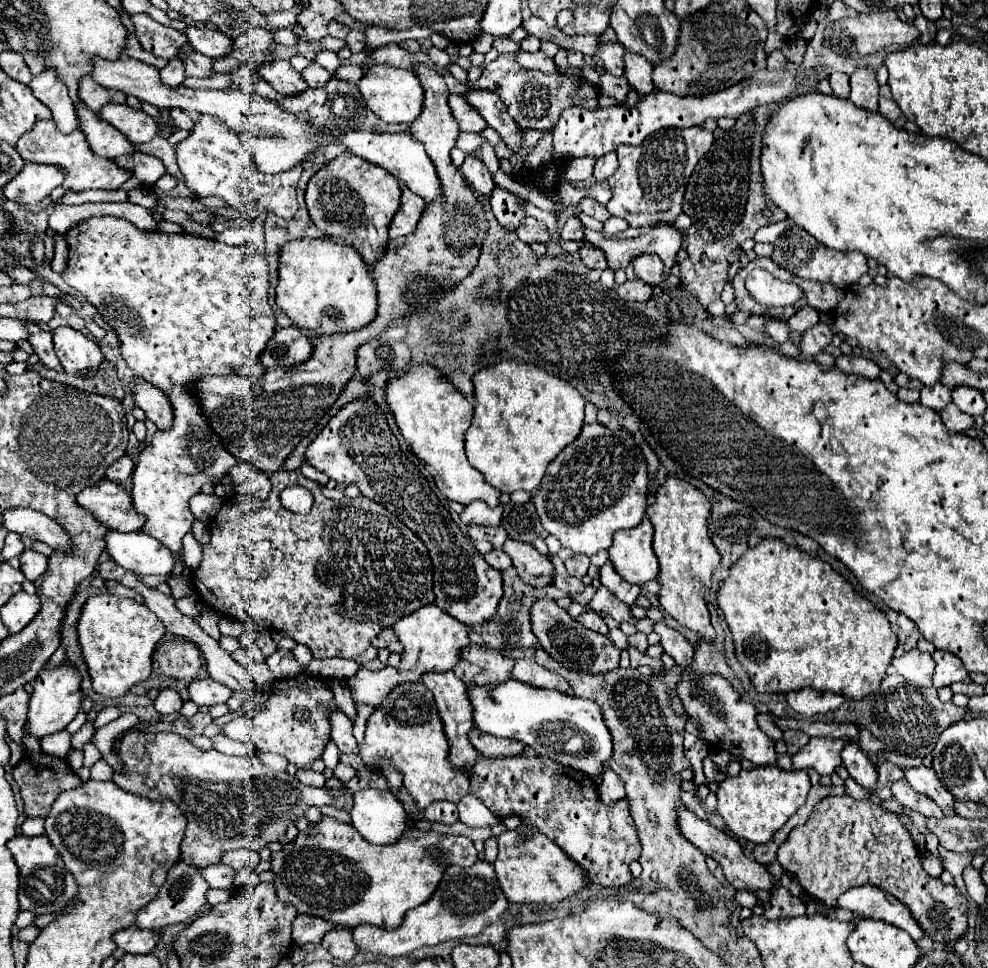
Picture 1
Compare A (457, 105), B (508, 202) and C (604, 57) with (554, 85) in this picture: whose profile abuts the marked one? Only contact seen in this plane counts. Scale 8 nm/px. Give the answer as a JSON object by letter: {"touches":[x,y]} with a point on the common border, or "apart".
{"A":{"touches":[456,94]},"B":"apart","C":"apart"}

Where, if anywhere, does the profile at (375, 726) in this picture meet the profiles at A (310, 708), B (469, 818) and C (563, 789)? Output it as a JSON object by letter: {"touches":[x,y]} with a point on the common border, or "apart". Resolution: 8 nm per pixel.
{"A":"apart","B":{"touches":[462,797]},"C":{"touches":[469,781]}}

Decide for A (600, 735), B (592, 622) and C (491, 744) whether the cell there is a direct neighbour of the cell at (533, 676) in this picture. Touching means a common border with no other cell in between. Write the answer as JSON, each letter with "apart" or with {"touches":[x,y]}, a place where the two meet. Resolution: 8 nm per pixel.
{"A":{"touches":[538,686]},"B":"apart","C":"apart"}

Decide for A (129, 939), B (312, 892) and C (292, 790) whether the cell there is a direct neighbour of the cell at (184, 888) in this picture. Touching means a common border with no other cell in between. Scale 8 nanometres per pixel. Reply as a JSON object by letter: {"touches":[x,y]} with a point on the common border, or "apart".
{"A":{"touches":[146,929]},"B":"apart","C":{"touches":[190,864]}}

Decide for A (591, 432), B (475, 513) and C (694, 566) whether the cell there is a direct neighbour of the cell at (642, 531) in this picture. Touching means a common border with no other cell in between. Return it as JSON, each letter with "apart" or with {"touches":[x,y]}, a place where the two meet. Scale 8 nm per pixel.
{"A":{"touches":[622,529]},"B":"apart","C":{"touches":[652,546]}}

